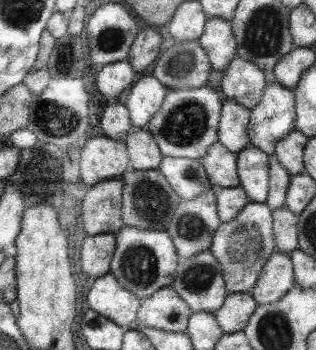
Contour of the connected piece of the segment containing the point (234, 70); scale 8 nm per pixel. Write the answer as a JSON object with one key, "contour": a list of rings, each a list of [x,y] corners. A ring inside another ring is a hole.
{"contour":[[[236,56],[230,67],[224,71],[221,91],[229,101],[252,110],[262,100],[267,81],[260,66]]]}

